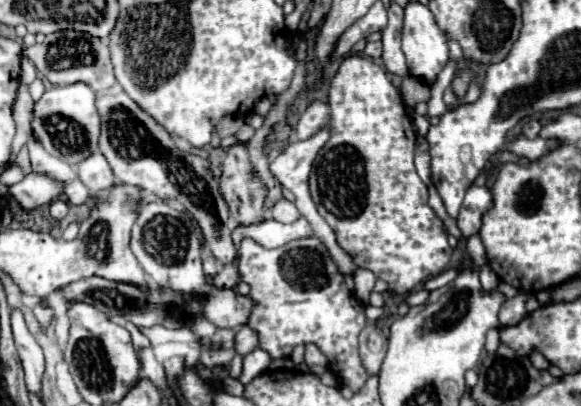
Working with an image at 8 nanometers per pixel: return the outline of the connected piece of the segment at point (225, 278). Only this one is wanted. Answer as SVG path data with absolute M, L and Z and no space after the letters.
M236 264L224 266L218 276L206 278L206 280L208 280L210 284L218 286L218 288L234 288L234 286L238 284L238 280L240 280L240 276L238 276L238 266L236 266Z

